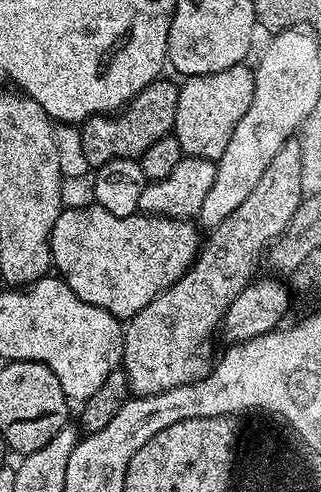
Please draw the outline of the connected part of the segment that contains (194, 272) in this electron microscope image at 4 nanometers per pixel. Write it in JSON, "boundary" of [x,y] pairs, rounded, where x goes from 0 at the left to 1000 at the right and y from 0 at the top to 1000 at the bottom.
{"boundary":[[[913,280],[847,321],[773,402],[660,465],[645,488],[639,482],[604,539],[389,661],[377,746],[417,805],[483,805],[654,762],[654,689],[682,673],[735,598],[794,567],[804,526],[819,526],[844,494],[900,459],[944,404],[938,297]]]}

